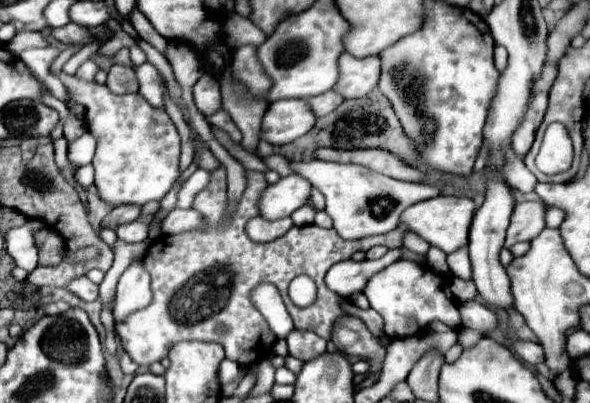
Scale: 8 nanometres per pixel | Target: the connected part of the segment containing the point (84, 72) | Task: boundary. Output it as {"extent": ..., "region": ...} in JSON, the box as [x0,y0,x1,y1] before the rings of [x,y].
{"extent":[75,59,99,81],"region":[[[89,59],[89,61],[85,61],[85,63],[79,67],[79,71],[75,73],[75,77],[81,79],[81,81],[95,81],[97,71],[99,71],[99,67],[95,65],[95,61]]]}

